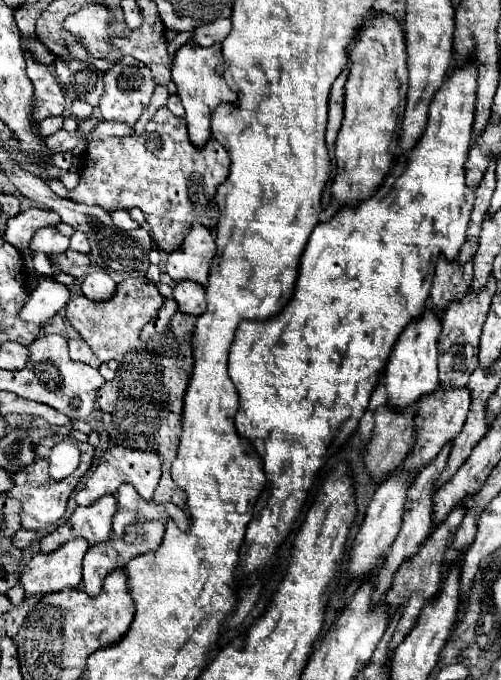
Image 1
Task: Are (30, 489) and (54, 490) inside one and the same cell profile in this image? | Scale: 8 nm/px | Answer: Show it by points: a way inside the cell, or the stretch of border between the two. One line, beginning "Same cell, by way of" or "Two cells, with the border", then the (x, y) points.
Same cell, by way of (31, 490)

